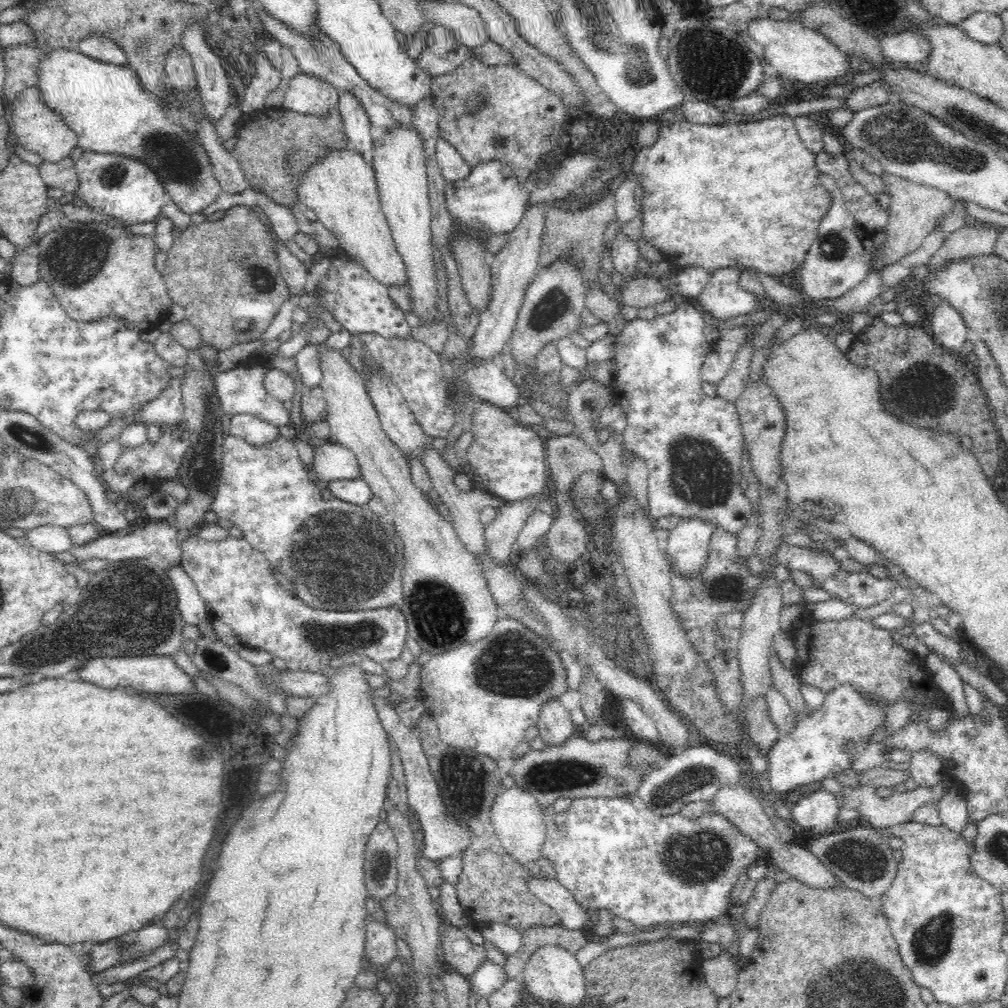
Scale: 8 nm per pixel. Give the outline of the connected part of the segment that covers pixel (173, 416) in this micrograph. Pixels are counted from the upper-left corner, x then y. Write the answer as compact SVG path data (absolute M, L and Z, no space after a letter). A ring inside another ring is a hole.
M171 378L168 387L155 400L148 402L136 415L120 419L136 417L144 424L154 422L161 428L180 427L185 426L184 410L182 382L179 378Z

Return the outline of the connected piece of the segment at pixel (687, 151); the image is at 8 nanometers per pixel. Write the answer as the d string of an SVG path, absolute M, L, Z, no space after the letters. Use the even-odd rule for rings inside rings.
M776 113L757 121L726 122L715 125L696 124L679 117L672 125L661 124L656 142L648 148L636 148L632 154L632 162L630 162L629 174L642 186L643 190L640 199L641 207L638 209L637 216L637 219L642 221L641 236L655 246L665 256L667 262L677 269L680 266L684 268L699 266L710 274L716 268L733 266L740 272L745 271L746 268L753 268L753 270L772 277L794 272L796 268L800 268L804 264L806 252L810 250L812 243L816 240L820 221L832 202L828 191L824 190L818 181L819 170L815 167L815 156L816 154L808 150L800 138L794 119L788 114Z

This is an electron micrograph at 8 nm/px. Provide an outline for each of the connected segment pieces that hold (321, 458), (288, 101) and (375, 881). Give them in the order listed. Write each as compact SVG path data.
M320 442L315 448L313 471L319 480L350 480L359 478L359 464L356 455L344 446Z
M304 72L290 80L282 108L303 115L326 116L337 108L339 93L332 83Z
M378 821L364 847L364 877L367 894L376 901L388 898L398 886L399 846L387 821Z

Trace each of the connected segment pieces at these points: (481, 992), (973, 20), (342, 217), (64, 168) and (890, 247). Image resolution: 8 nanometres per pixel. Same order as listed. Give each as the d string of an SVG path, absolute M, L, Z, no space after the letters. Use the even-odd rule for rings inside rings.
M486 959L481 966L468 977L469 980L469 994L474 998L486 997L497 992L507 982L503 966L496 965Z
M974 12L964 18L956 28L962 30L970 39L984 45L996 45L1003 32L1004 25L1000 14Z
M329 150L318 163L312 163L306 170L306 176L297 184L297 197L304 209L313 210L317 220L334 234L338 240L338 248L351 257L356 257L370 274L385 285L407 285L408 275L404 261L396 250L388 221L381 209L381 200L373 164L364 161L364 155L354 150Z
M68 156L68 158L62 158L60 162L44 161L36 168L49 187L62 189L66 193L75 193L80 186L75 162L72 157Z
M886 172L882 174L882 178L891 196L888 206L889 219L882 230L887 236L887 241L881 251L868 244L870 271L880 271L884 266L894 264L903 256L918 250L923 246L924 238L937 227L938 218L945 218L954 210L954 199L946 191L912 183Z

